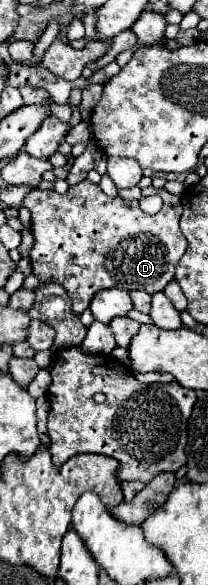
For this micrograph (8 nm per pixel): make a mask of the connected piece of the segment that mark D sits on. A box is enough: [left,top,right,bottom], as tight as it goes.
[24,180,186,316]

